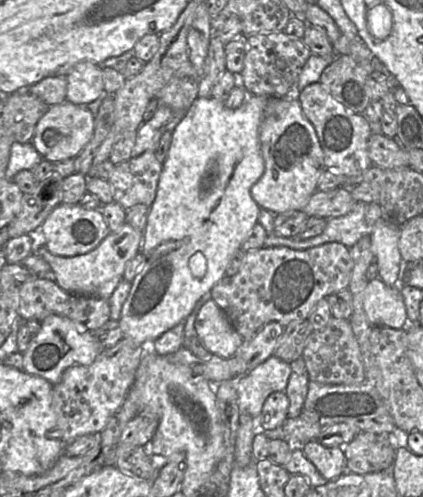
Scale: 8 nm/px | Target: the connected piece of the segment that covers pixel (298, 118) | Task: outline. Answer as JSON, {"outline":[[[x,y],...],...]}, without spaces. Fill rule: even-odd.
{"outline":[[[270,97],[259,139],[265,171],[251,187],[252,198],[263,210],[275,215],[302,210],[317,191],[318,180],[327,169],[316,130],[305,117],[298,98]]]}

